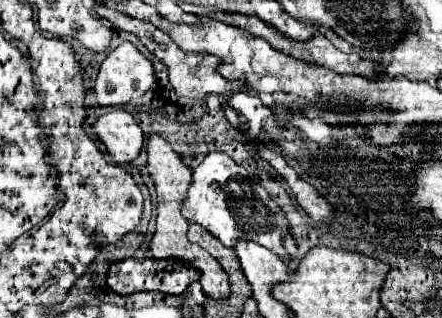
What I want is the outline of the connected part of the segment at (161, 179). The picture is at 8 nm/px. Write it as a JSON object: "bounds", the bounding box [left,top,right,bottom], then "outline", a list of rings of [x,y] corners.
{"bounds":[147,137,231,299],"outline":[[[149,137],[149,163],[147,169],[155,181],[155,189],[157,189],[157,229],[155,235],[151,239],[151,255],[153,259],[181,259],[189,265],[193,265],[193,269],[197,269],[201,273],[201,287],[203,293],[207,297],[215,297],[215,299],[227,299],[231,295],[231,287],[229,287],[229,277],[223,271],[223,267],[207,253],[203,251],[199,245],[193,245],[187,239],[187,229],[189,223],[187,219],[181,215],[181,203],[187,197],[187,189],[193,183],[191,177],[191,169],[183,165],[181,157],[171,149],[171,145],[167,145],[167,141],[163,141],[163,137]]]}

